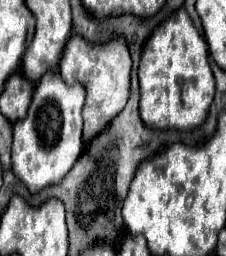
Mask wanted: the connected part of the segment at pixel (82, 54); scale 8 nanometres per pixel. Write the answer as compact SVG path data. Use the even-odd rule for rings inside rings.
M72 36L64 48L60 60L60 74L66 84L80 82L86 88L86 102L84 102L84 144L92 140L92 136L100 134L100 128L108 126L108 120L116 116L126 100L130 88L130 52L122 38L114 38L102 46L94 46L82 36Z

